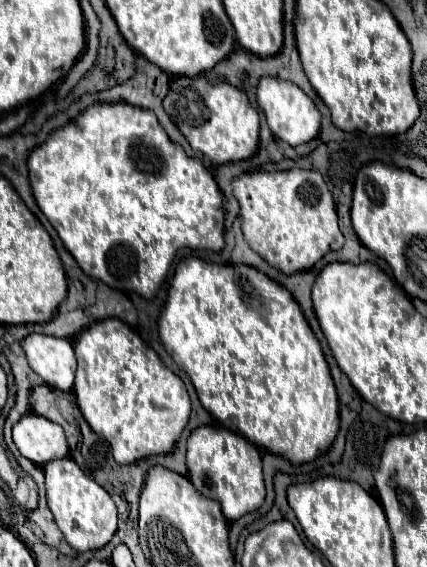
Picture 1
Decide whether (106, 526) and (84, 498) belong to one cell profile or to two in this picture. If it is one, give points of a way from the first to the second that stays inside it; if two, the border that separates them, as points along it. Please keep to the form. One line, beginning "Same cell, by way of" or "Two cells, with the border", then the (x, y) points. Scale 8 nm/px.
Same cell, by way of (96, 504)

